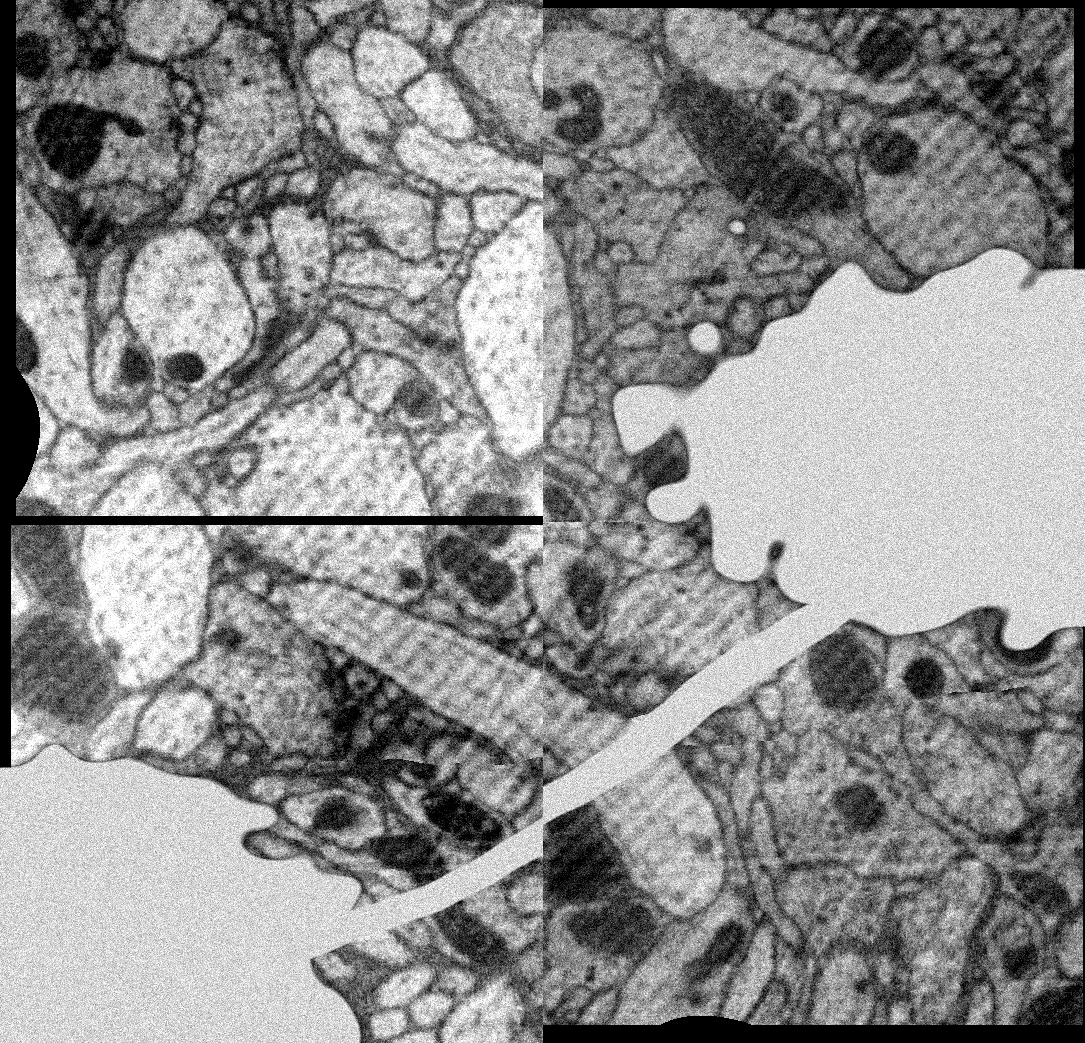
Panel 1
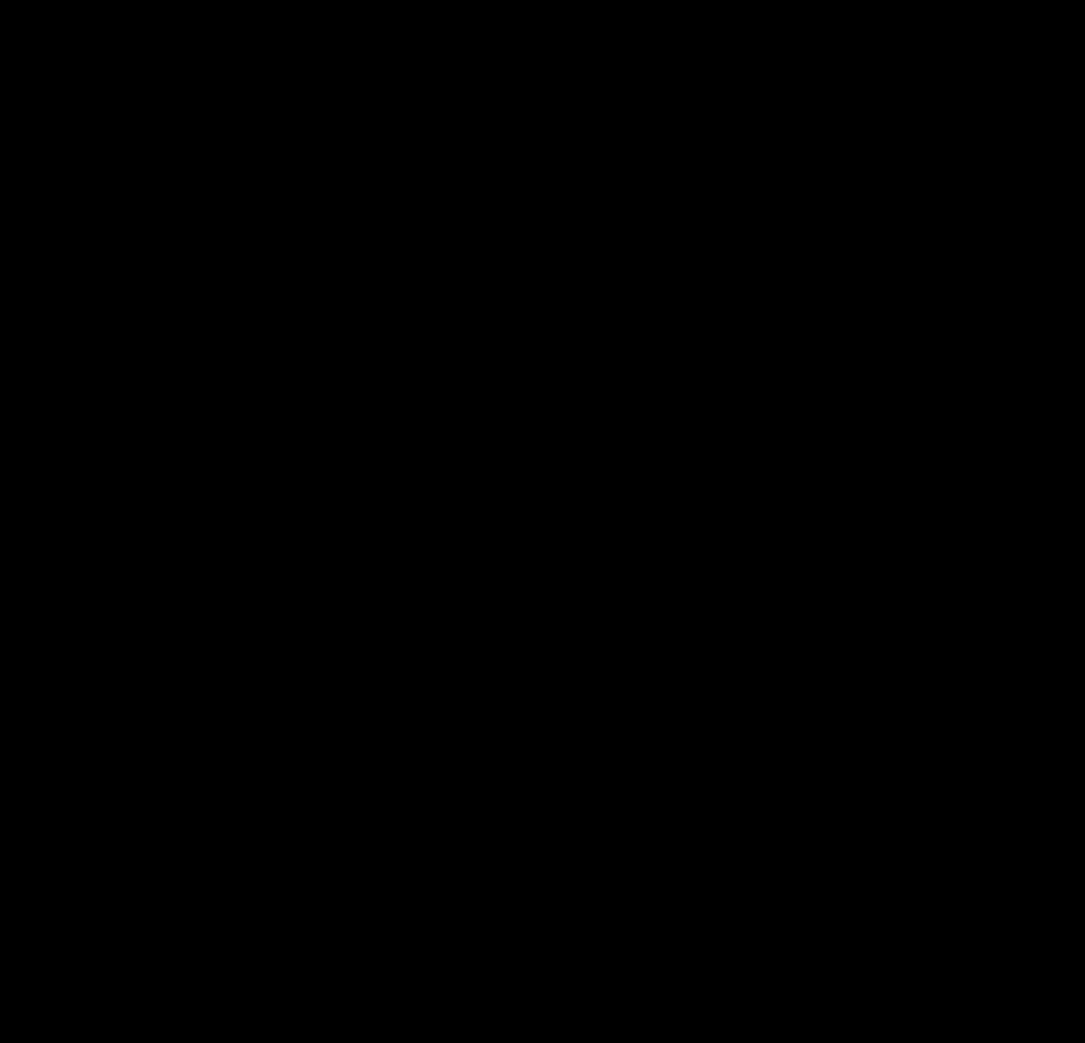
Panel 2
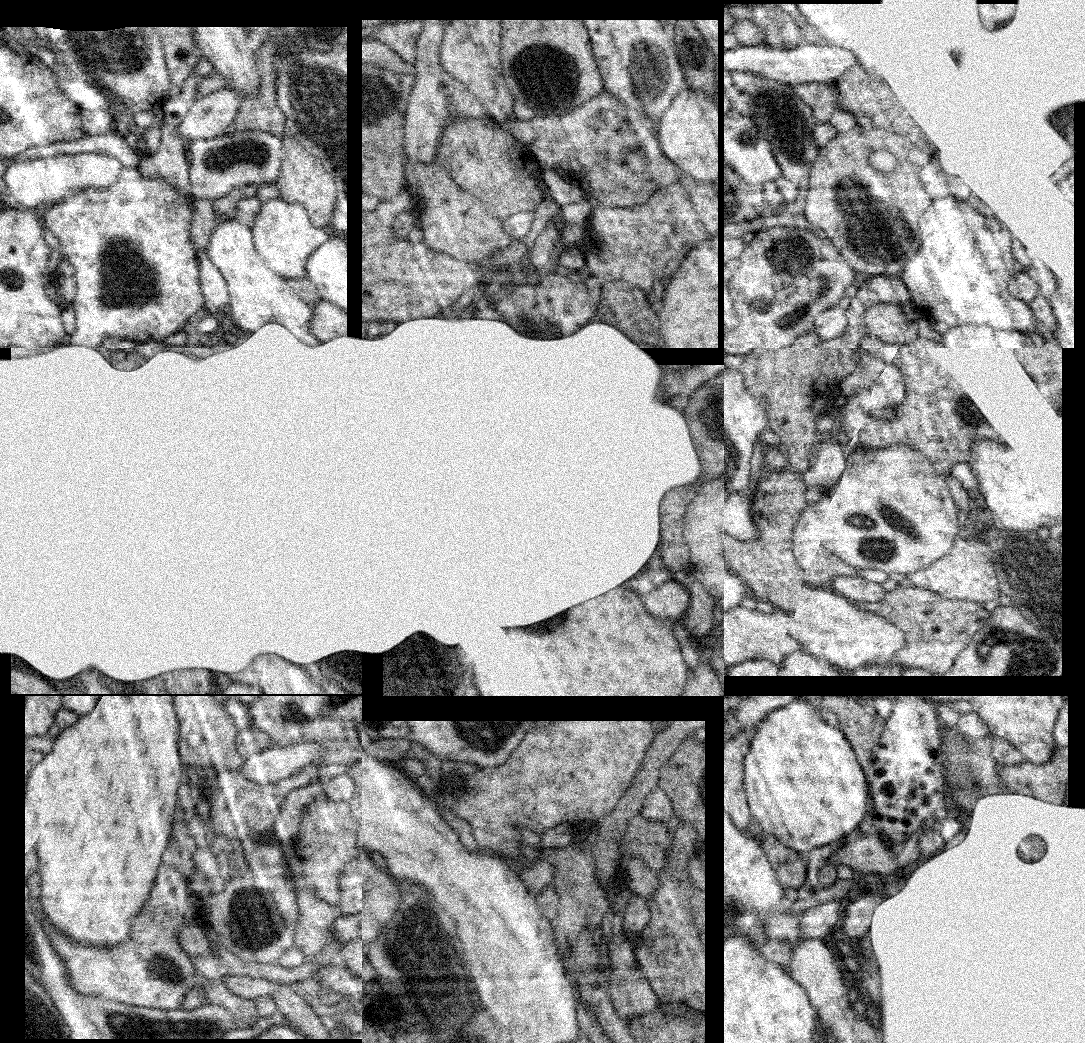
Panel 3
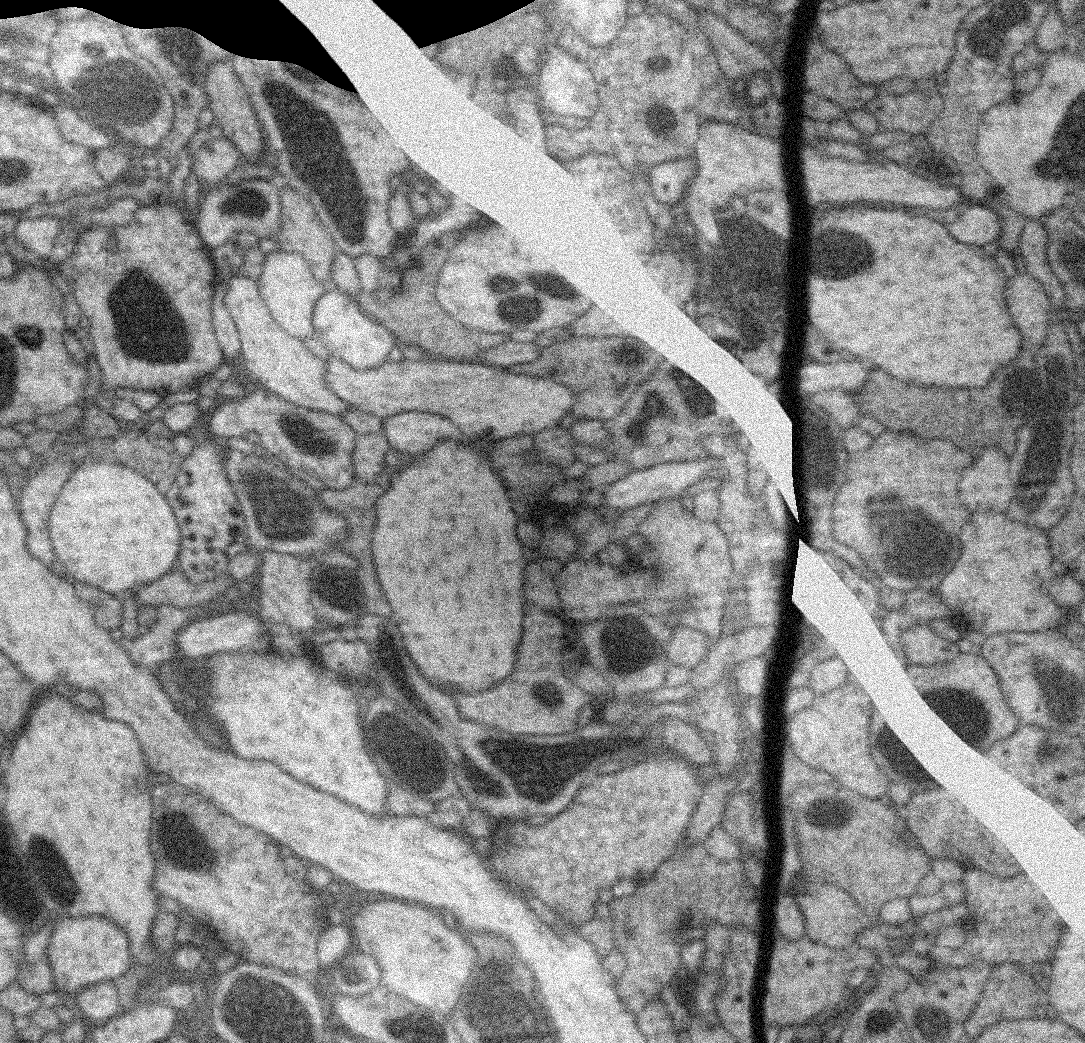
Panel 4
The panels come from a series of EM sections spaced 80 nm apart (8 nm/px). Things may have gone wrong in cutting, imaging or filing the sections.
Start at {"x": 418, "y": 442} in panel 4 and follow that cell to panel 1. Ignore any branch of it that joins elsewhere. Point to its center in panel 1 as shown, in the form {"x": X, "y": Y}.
{"x": 492, "y": 211}

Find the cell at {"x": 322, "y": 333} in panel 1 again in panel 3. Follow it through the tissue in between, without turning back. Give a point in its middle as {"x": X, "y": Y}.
{"x": 867, "y": 854}

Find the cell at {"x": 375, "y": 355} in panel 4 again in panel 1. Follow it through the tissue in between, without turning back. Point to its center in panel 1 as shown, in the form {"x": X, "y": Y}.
{"x": 436, "y": 100}

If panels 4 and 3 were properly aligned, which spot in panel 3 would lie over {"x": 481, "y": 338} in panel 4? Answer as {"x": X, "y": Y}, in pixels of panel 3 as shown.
{"x": 847, "y": 571}

